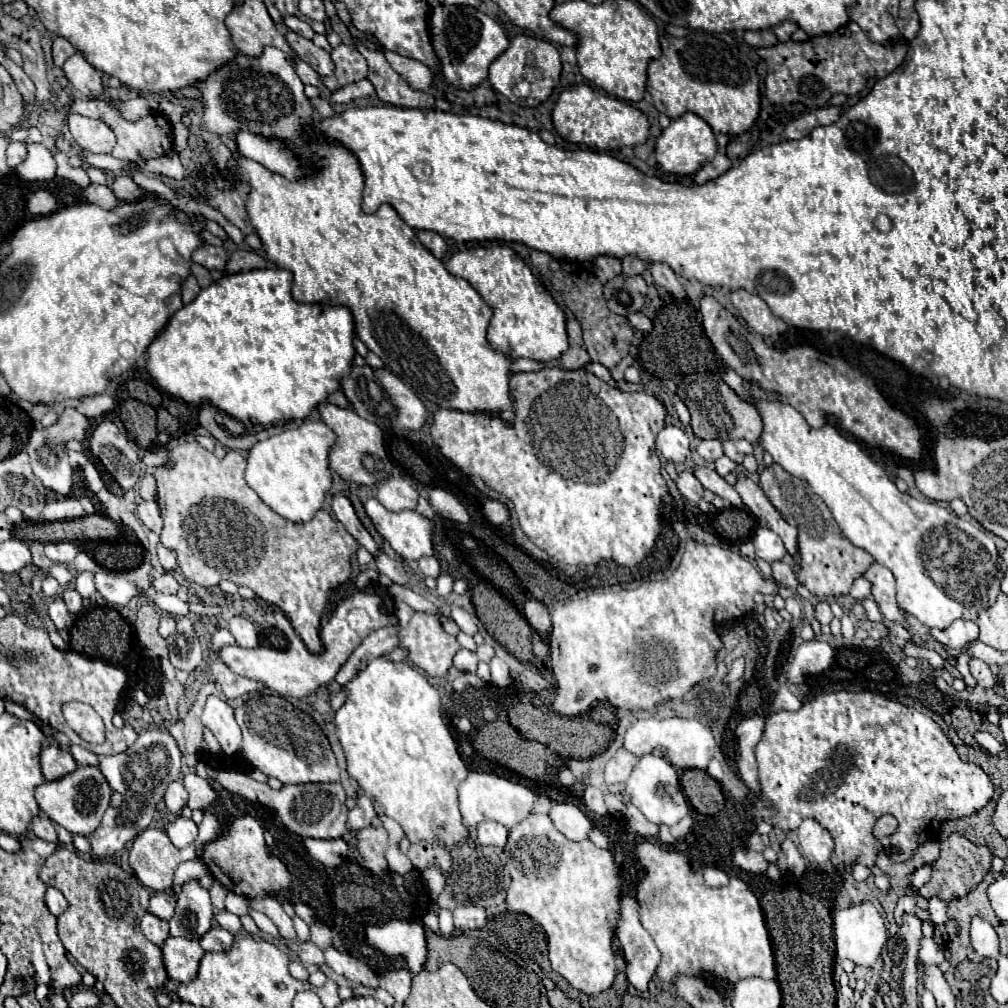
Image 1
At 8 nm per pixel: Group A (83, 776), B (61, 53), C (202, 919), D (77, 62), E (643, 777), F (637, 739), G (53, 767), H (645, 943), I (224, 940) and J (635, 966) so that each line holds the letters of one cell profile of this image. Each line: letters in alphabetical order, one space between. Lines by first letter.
A
B
C
D
E
F
G
H J
I

